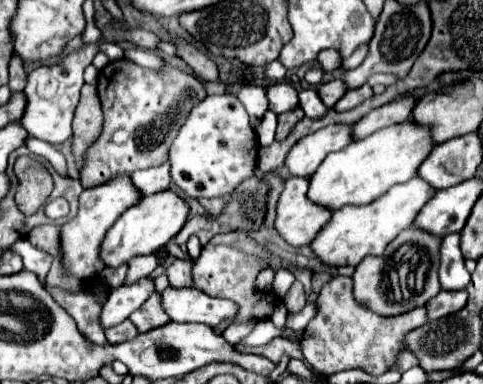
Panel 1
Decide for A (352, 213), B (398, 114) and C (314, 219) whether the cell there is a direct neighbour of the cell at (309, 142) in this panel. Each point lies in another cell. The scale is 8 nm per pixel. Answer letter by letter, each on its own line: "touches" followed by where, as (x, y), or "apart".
A: apart
B: touches (350, 133)
C: touches (297, 176)

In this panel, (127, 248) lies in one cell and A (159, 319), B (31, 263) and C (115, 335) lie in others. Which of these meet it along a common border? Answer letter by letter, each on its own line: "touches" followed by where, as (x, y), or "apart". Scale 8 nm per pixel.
A: apart
B: apart
C: apart

